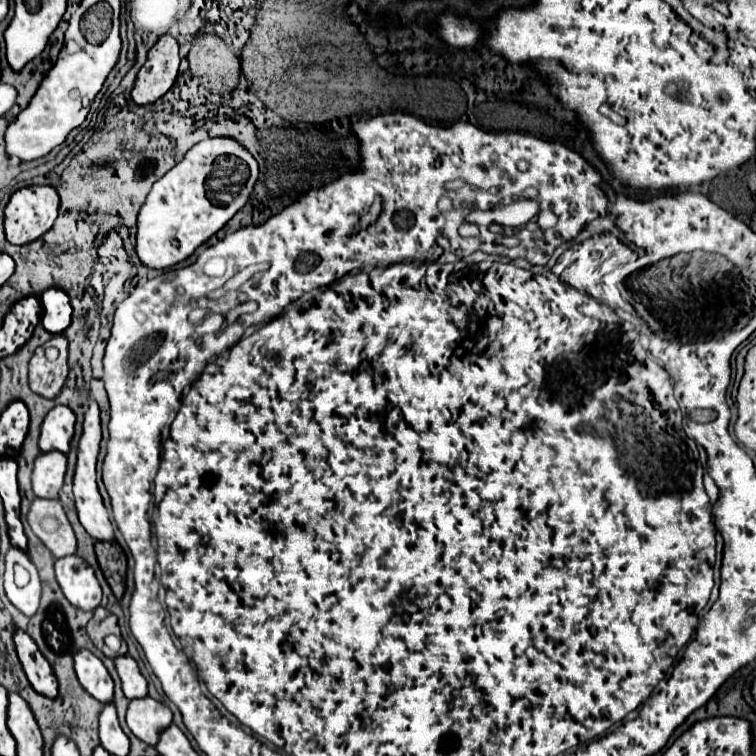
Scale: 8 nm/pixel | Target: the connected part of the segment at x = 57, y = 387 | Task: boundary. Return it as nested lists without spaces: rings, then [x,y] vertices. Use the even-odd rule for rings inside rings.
[[[55,335],[51,341],[37,347],[29,363],[29,385],[37,395],[45,399],[55,399],[61,393],[67,375],[69,375],[67,339],[63,335]],[[51,345],[59,349],[59,359],[53,363],[49,363],[45,357],[45,349]]]

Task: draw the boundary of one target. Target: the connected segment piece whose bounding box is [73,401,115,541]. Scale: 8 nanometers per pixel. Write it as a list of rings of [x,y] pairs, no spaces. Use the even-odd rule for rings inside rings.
[[[91,401],[87,413],[85,413],[85,425],[83,425],[83,437],[79,441],[79,455],[77,455],[77,469],[75,469],[75,479],[73,479],[73,495],[77,503],[77,513],[79,521],[85,527],[85,531],[95,539],[95,541],[115,541],[115,525],[111,523],[109,511],[103,503],[103,497],[97,487],[97,475],[95,475],[95,463],[99,455],[99,445],[101,445],[101,421],[99,421],[99,407],[95,401]]]

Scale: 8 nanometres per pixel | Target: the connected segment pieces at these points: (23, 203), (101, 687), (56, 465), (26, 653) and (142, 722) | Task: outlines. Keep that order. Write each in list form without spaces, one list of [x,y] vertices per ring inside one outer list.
[[[49,185],[15,191],[5,207],[5,235],[13,245],[25,245],[47,233],[59,209],[59,195]]]
[[[79,651],[75,655],[75,673],[81,687],[101,703],[113,701],[113,679],[99,657],[89,651]]]
[[[59,451],[39,453],[33,469],[33,491],[43,499],[59,499],[63,477],[67,469],[67,457]]]
[[[15,631],[15,649],[17,649],[25,675],[29,679],[29,683],[33,685],[33,689],[37,693],[41,693],[43,697],[55,699],[59,693],[57,677],[55,677],[49,661],[37,649],[35,641],[29,635],[23,635],[23,631]]]
[[[151,697],[133,699],[127,709],[127,725],[133,735],[137,735],[141,741],[149,745],[157,745],[161,731],[167,729],[173,721],[171,709],[163,705],[161,701],[155,701]]]

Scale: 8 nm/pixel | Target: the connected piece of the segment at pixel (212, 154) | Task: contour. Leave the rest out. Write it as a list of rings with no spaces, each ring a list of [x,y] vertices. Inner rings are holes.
[[[211,137],[193,145],[181,163],[155,181],[137,221],[137,255],[151,269],[165,269],[187,259],[201,243],[215,235],[249,199],[253,181],[259,177],[259,165],[243,143],[231,137]],[[219,155],[235,155],[249,165],[249,179],[243,189],[229,191],[223,187],[209,187],[209,173]]]

